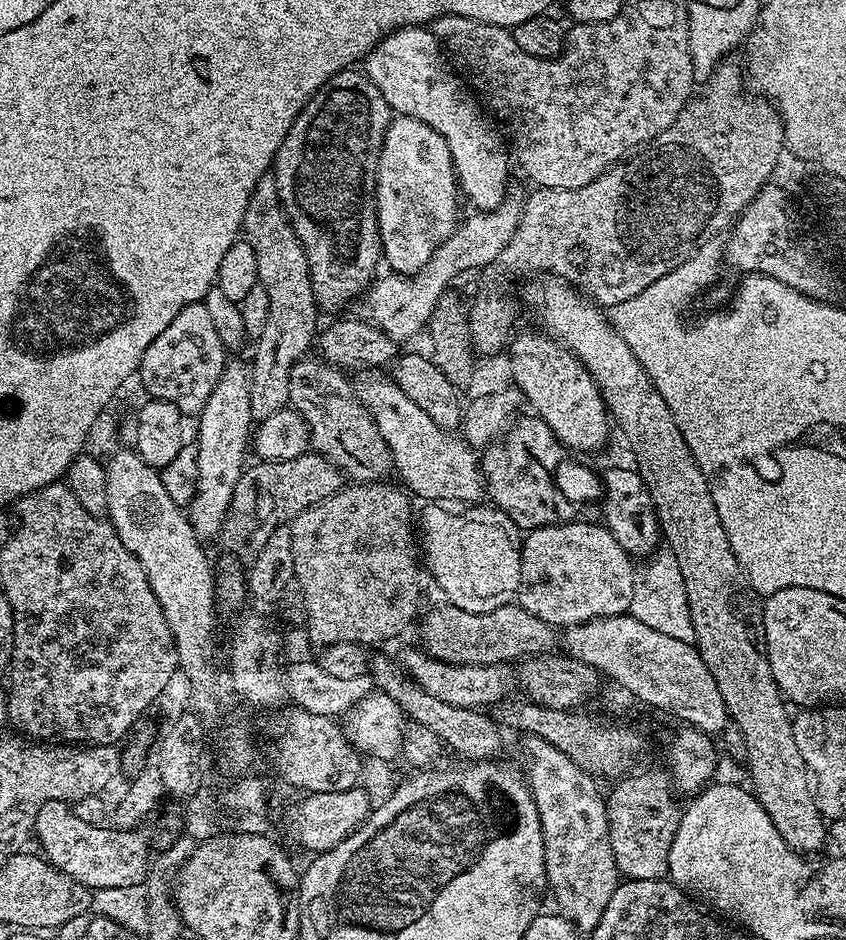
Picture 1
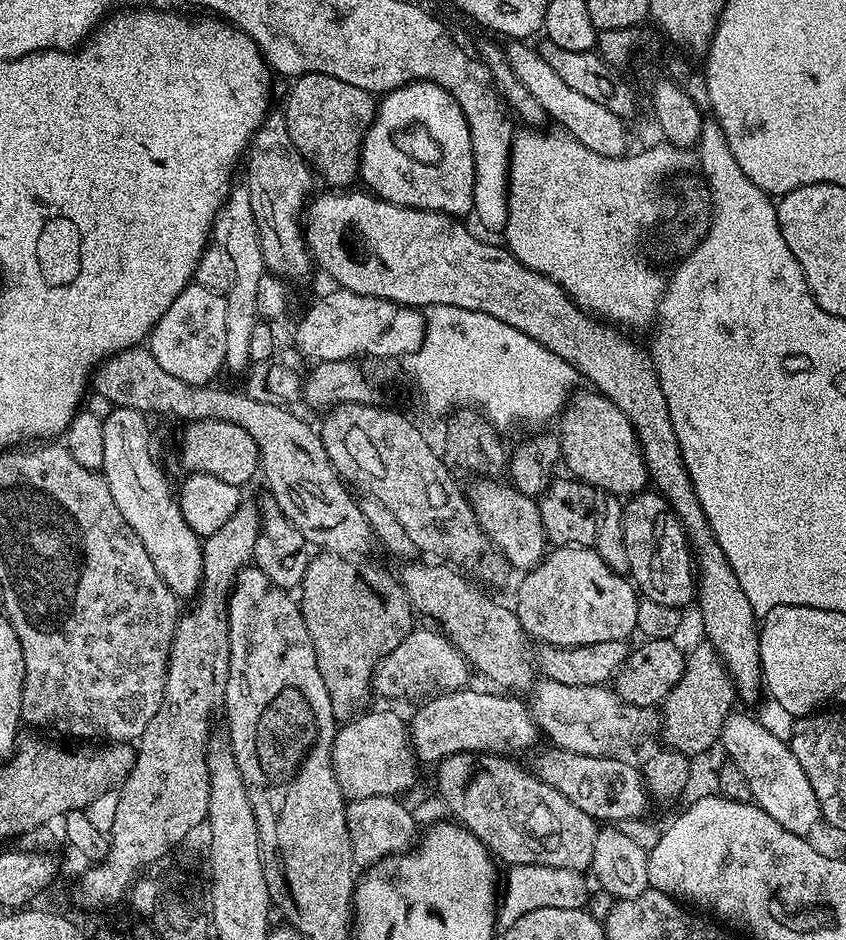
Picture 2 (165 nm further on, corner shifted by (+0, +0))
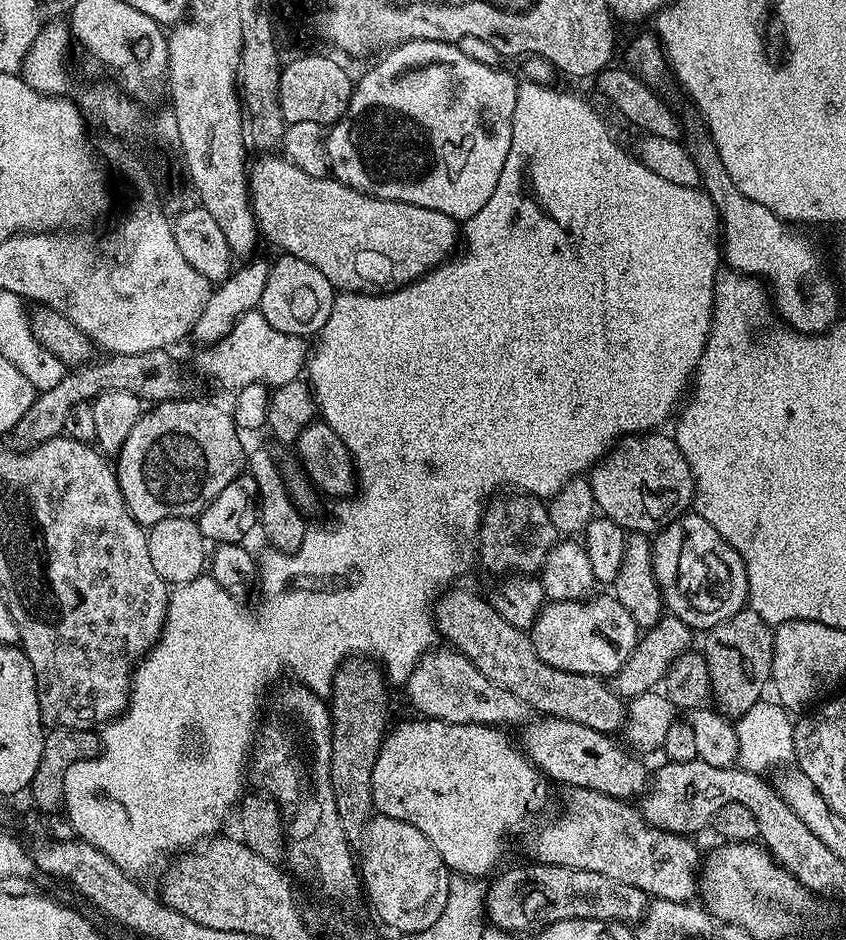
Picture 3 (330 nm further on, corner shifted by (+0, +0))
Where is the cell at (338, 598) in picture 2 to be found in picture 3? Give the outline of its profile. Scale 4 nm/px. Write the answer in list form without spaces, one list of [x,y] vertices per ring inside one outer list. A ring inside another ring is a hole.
[[[349,658],[340,665],[332,679],[330,711],[332,713],[332,761],[330,782],[334,786],[334,806],[342,818],[348,843],[356,846],[363,841],[364,831],[372,821],[372,775],[374,762],[384,743],[388,724],[388,688],[379,663],[368,658]]]

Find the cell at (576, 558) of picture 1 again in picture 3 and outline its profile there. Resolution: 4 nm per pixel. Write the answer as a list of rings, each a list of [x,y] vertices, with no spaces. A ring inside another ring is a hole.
[[[596,594],[582,600],[554,600],[545,603],[539,618],[532,623],[530,635],[538,658],[542,658],[546,666],[554,666],[570,674],[611,678],[618,670],[622,670],[626,658],[630,658],[638,639],[638,629],[634,618],[630,618],[630,613],[622,606],[622,602],[616,600],[615,596]]]

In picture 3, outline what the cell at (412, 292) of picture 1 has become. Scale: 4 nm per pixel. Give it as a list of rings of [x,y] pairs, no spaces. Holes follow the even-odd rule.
[[[258,310],[242,313],[228,334],[212,344],[201,347],[196,356],[195,371],[201,377],[213,380],[224,388],[237,390],[251,383],[267,385],[269,389],[281,388],[286,382],[301,379],[306,368],[305,337],[291,336],[271,328]]]

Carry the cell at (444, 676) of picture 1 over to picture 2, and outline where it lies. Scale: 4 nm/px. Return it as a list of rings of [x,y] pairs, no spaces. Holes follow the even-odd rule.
[[[541,679],[531,689],[530,707],[532,716],[536,720],[536,727],[545,737],[552,739],[551,743],[557,748],[565,748],[574,754],[587,756],[615,756],[624,754],[627,748],[640,744],[652,732],[652,727],[657,727],[658,720],[652,717],[653,713],[646,708],[630,706],[623,698],[608,686],[562,686],[562,682]]]

